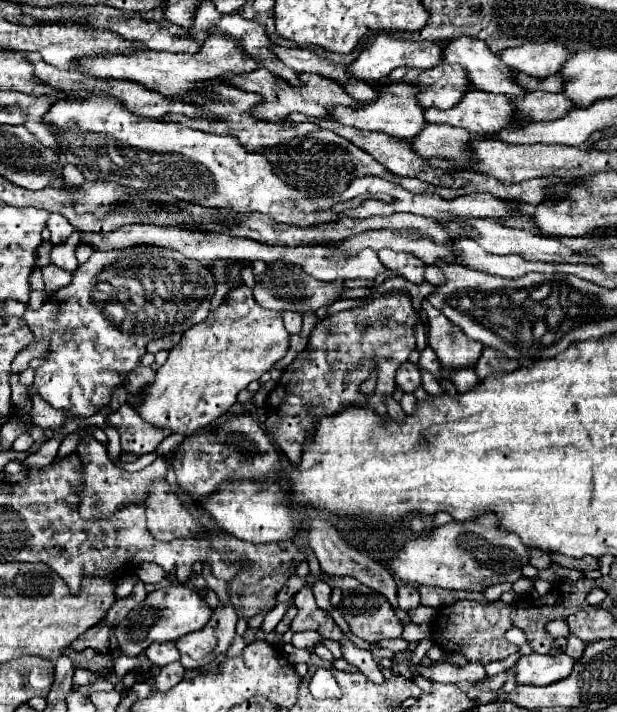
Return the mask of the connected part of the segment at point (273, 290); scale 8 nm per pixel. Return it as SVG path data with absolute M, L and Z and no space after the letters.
M284 261L278 263L270 263L266 273L256 277L256 303L264 309L270 311L296 311L304 315L310 311L318 311L320 307L328 307L334 301L338 301L344 293L344 281L332 281L332 283L324 283L318 281L314 277L310 277L308 273L304 273L302 267L296 265L288 265Z

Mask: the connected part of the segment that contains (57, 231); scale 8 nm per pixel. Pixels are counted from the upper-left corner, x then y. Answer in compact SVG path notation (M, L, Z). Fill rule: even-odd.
M50 213L46 225L48 225L50 233L52 233L52 245L60 245L60 243L64 243L64 241L76 231L76 229L68 223L68 219L62 217L60 213Z

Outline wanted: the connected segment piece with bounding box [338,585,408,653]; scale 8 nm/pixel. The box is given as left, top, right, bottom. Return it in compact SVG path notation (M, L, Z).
M360 585L358 589L352 589L352 591L344 591L342 593L342 601L338 605L338 611L342 613L342 617L346 619L350 631L364 639L364 641L380 641L380 639L390 639L390 641L380 641L378 647L384 647L384 649L390 649L392 653L396 651L404 651L408 649L408 643L404 639L396 639L402 635L402 623L398 621L394 609L390 607L390 603L376 591Z

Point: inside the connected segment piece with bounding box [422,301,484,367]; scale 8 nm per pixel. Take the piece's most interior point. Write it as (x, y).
(453, 349)

